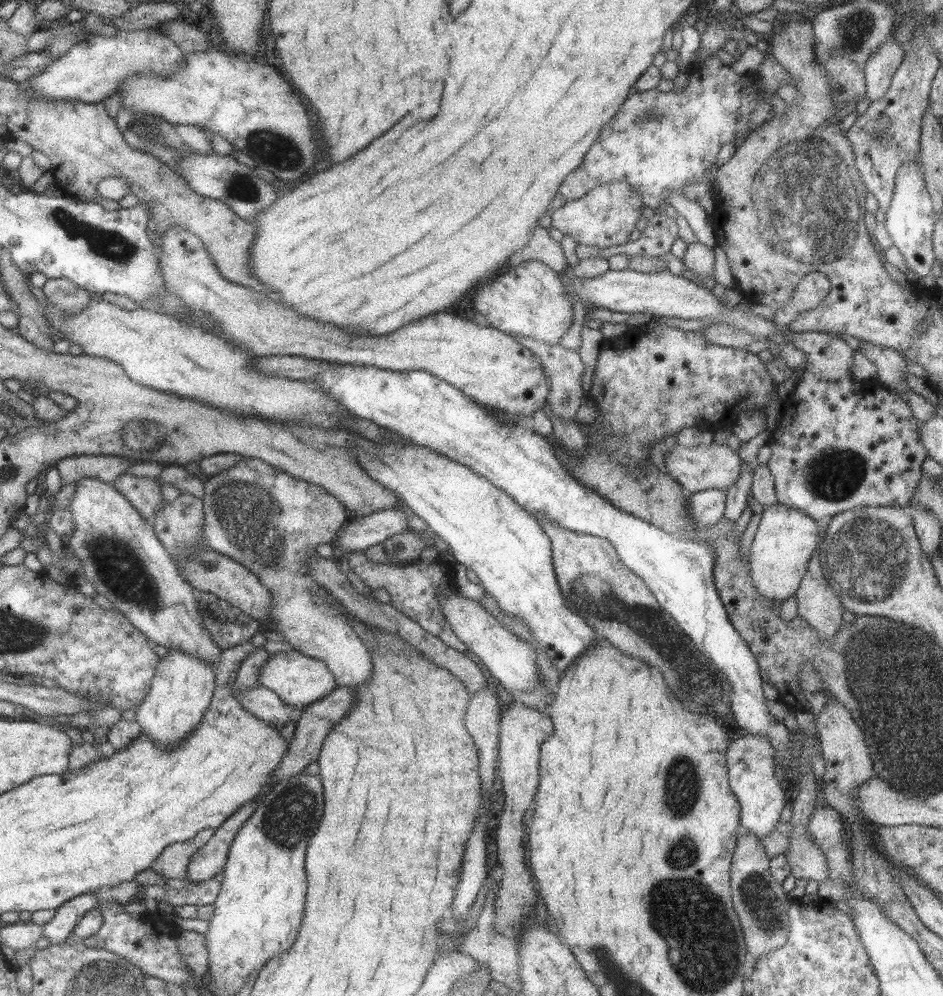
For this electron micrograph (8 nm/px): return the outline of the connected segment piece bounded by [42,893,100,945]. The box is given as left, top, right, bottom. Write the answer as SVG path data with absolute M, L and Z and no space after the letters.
M96 893L84 894L66 901L60 908L55 909L55 916L42 925L43 936L50 941L50 945L65 945L65 941L70 937L70 933L75 930L79 921L86 915L86 912L100 907L99 902Z

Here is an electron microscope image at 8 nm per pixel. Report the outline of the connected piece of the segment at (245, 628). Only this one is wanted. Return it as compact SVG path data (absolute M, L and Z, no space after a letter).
M212 593L198 594L196 604L206 631L223 649L245 643L262 628L259 620Z

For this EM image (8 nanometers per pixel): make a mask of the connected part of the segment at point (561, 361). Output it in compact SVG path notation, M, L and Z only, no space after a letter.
M516 334L512 335L512 337L514 337L516 341L520 341L526 349L530 349L545 369L551 382L547 400L550 402L550 406L552 406L554 416L560 418L560 420L574 420L578 408L586 402L586 396L584 396L584 390L582 389L584 363L582 363L578 352L566 349L562 347L562 345L552 346L545 342L540 342L540 340L536 340L536 338L522 338L522 336L516 336Z

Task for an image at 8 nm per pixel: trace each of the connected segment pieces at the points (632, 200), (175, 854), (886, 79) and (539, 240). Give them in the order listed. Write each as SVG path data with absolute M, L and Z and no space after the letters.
M616 180L595 186L578 200L567 200L551 213L551 224L574 238L578 245L608 249L609 246L628 243L629 235L637 230L636 222L643 217L643 206L642 196L626 180Z
M204 829L198 831L190 840L168 845L152 863L151 869L159 875L170 874L170 877L185 877L192 857L210 840L214 832L214 829Z
M890 36L866 61L865 97L868 97L870 101L884 97L902 60L904 60L904 47Z
M540 226L534 228L528 238L528 244L510 256L508 267L516 268L522 262L530 260L540 260L559 274L565 273L565 269L569 266L560 242L552 239L549 230Z

